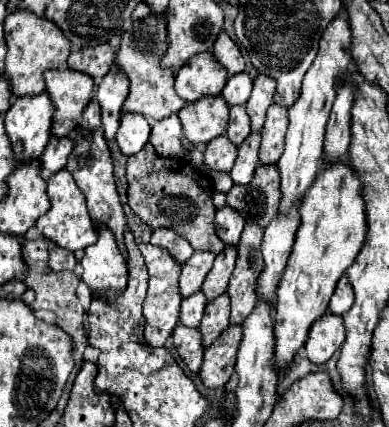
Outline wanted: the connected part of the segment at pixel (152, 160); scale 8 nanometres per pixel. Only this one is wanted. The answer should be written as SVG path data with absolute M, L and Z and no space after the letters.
M150 143L136 155L128 157L128 205L130 209L152 229L174 229L178 235L186 237L196 251L220 253L226 245L214 229L214 185L204 175L192 169L184 159L178 157L158 157Z

